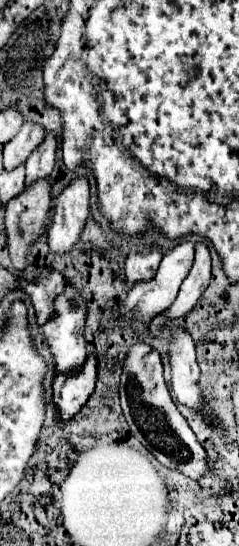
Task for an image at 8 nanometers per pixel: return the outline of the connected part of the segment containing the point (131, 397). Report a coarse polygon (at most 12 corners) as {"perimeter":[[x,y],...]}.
{"perimeter":[[131,346],[119,384],[131,434],[201,480],[207,452],[171,400],[159,352]]}

